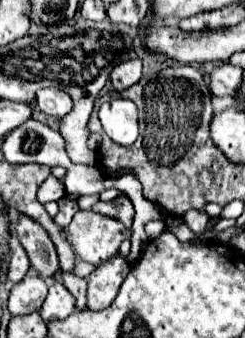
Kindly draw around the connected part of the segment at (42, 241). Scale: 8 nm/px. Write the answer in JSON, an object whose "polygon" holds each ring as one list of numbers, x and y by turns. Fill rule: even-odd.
{"polygon":[[20,213,16,223,16,237,22,243,32,269,36,269,44,279,52,277,58,269,58,255,46,229,42,229,42,225,38,225,32,217]]}

